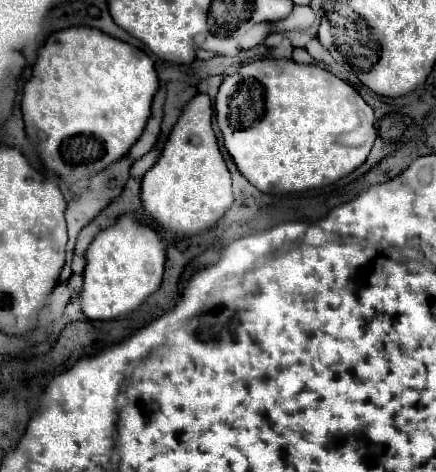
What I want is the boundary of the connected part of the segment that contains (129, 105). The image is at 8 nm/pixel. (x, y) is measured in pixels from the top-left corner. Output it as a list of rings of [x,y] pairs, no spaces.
[[[68,28],[52,34],[38,52],[32,80],[24,86],[22,114],[26,136],[34,140],[42,162],[62,178],[74,196],[84,194],[88,178],[128,154],[140,138],[150,116],[150,104],[158,90],[158,76],[150,56],[126,42],[92,28]]]

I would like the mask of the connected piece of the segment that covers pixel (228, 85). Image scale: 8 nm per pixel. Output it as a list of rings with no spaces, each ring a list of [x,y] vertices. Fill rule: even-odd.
[[[256,60],[242,66],[238,74],[224,78],[214,106],[224,146],[238,172],[264,194],[280,196],[330,186],[362,166],[376,140],[374,112],[350,84],[318,66],[304,66],[292,60]],[[240,100],[256,100],[256,104],[264,108],[248,128],[236,128],[236,124],[232,124],[232,104],[240,104]]]

